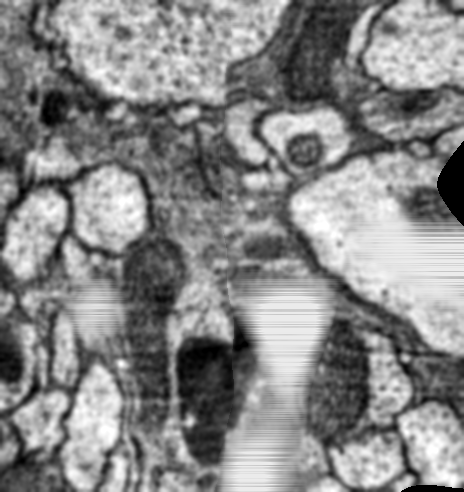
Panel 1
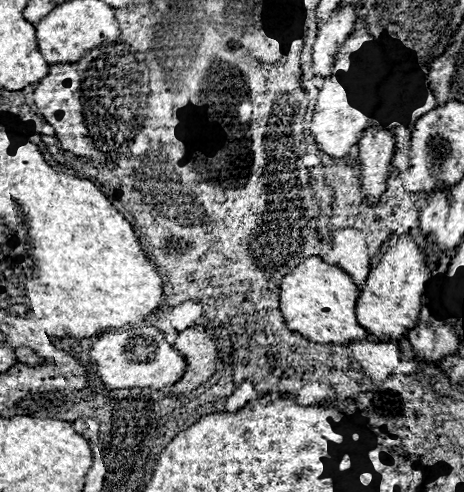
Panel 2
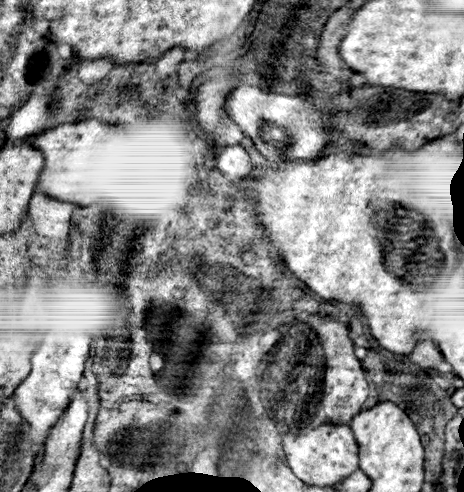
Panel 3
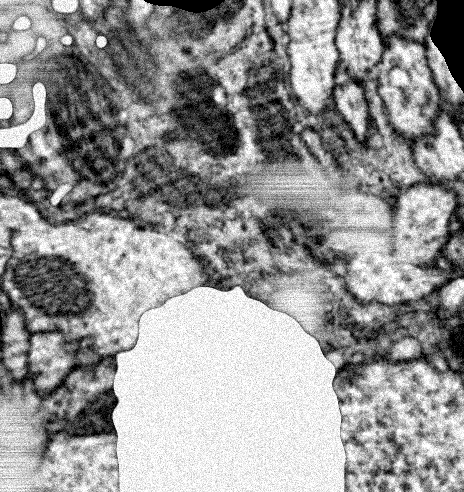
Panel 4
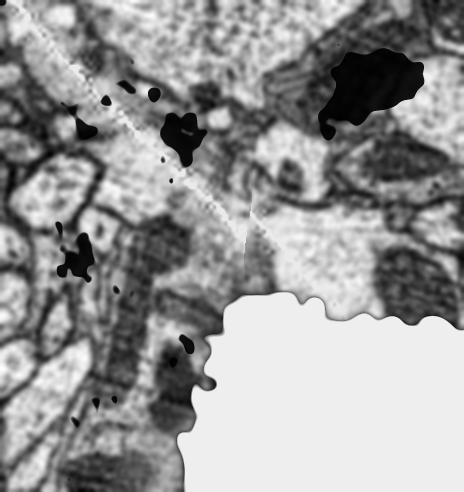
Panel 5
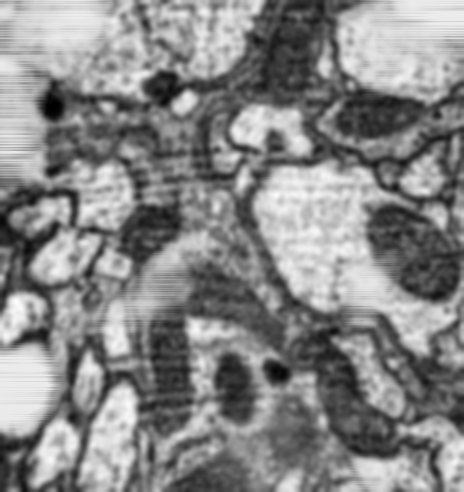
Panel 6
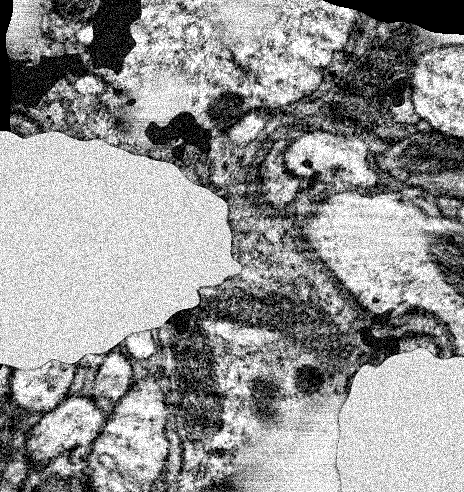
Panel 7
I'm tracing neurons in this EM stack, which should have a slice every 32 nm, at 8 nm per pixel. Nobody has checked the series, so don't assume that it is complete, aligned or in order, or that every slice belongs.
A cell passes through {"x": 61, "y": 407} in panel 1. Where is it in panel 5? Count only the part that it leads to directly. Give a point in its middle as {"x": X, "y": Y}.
{"x": 13, "y": 364}

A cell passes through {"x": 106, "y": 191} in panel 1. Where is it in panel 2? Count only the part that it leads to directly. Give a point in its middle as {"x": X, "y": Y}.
{"x": 318, "y": 300}

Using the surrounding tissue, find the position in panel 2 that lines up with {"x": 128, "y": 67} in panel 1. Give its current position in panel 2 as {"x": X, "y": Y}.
{"x": 297, "y": 440}

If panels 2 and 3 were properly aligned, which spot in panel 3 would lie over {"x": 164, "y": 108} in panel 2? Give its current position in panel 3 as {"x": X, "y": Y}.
{"x": 244, "y": 368}

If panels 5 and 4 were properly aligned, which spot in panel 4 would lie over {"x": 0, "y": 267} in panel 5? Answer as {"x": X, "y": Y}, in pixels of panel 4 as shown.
{"x": 429, "y": 125}

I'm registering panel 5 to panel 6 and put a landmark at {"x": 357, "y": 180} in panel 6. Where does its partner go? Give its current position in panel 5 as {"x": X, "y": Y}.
{"x": 363, "y": 223}

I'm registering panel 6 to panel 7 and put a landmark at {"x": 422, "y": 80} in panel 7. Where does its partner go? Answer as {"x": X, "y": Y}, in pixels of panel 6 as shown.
{"x": 341, "y": 38}

